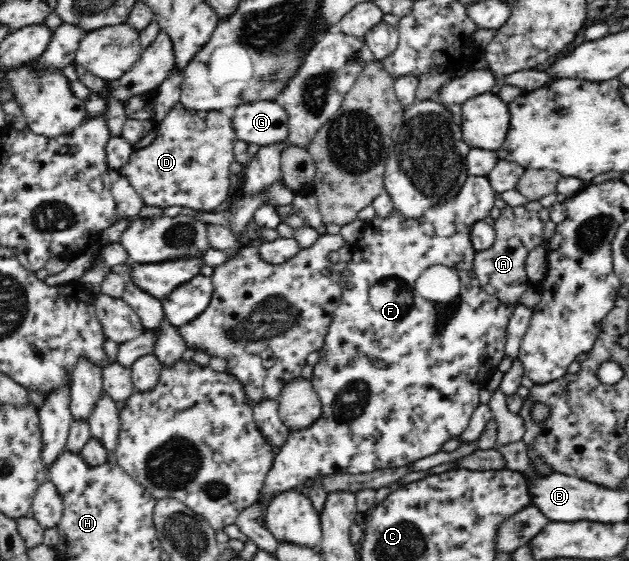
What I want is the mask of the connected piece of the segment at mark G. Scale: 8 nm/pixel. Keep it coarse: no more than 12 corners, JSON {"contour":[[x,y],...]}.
{"contour":[[273,100],[235,107],[239,140],[259,147],[284,143],[289,114]]}

